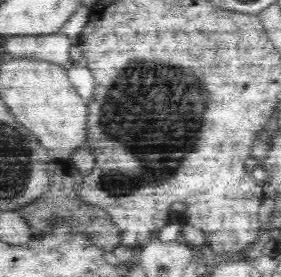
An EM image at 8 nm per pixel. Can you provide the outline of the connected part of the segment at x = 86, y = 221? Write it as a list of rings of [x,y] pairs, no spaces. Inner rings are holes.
[[[52,160],[48,163],[48,174],[49,181],[46,191],[40,197],[36,197],[36,199],[32,199],[16,209],[16,212],[25,219],[34,231],[42,231],[46,227],[46,219],[50,218],[51,214],[60,214],[60,216],[71,219],[71,223],[76,224],[83,231],[92,234],[95,241],[106,251],[109,251],[108,242],[111,237],[118,237],[118,241],[122,242],[123,232],[112,221],[111,217],[102,208],[86,204],[76,196],[76,187],[83,175],[71,161]]]

